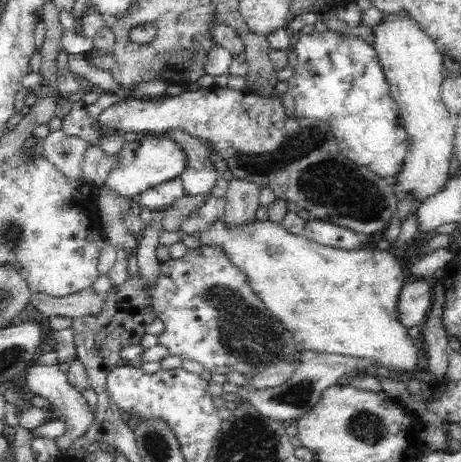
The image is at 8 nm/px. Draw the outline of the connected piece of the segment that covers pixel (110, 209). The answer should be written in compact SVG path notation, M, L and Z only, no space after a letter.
M106 184L100 187L97 210L106 233L106 242L116 245L117 248L122 246L128 256L131 256L137 248L138 239L127 233L122 217L124 204L125 198L120 193L110 189Z

